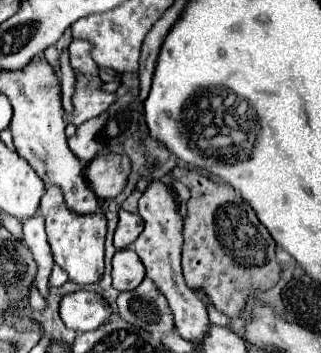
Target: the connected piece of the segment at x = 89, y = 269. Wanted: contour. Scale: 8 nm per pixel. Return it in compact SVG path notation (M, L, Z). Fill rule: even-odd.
M57 186L49 188L43 198L39 212L45 216L47 224L47 238L49 246L53 252L55 262L67 272L69 282L75 284L97 284L103 278L103 258L105 258L105 236L107 236L107 220L101 214L89 214L89 216L79 216L67 210L63 202L63 194Z

